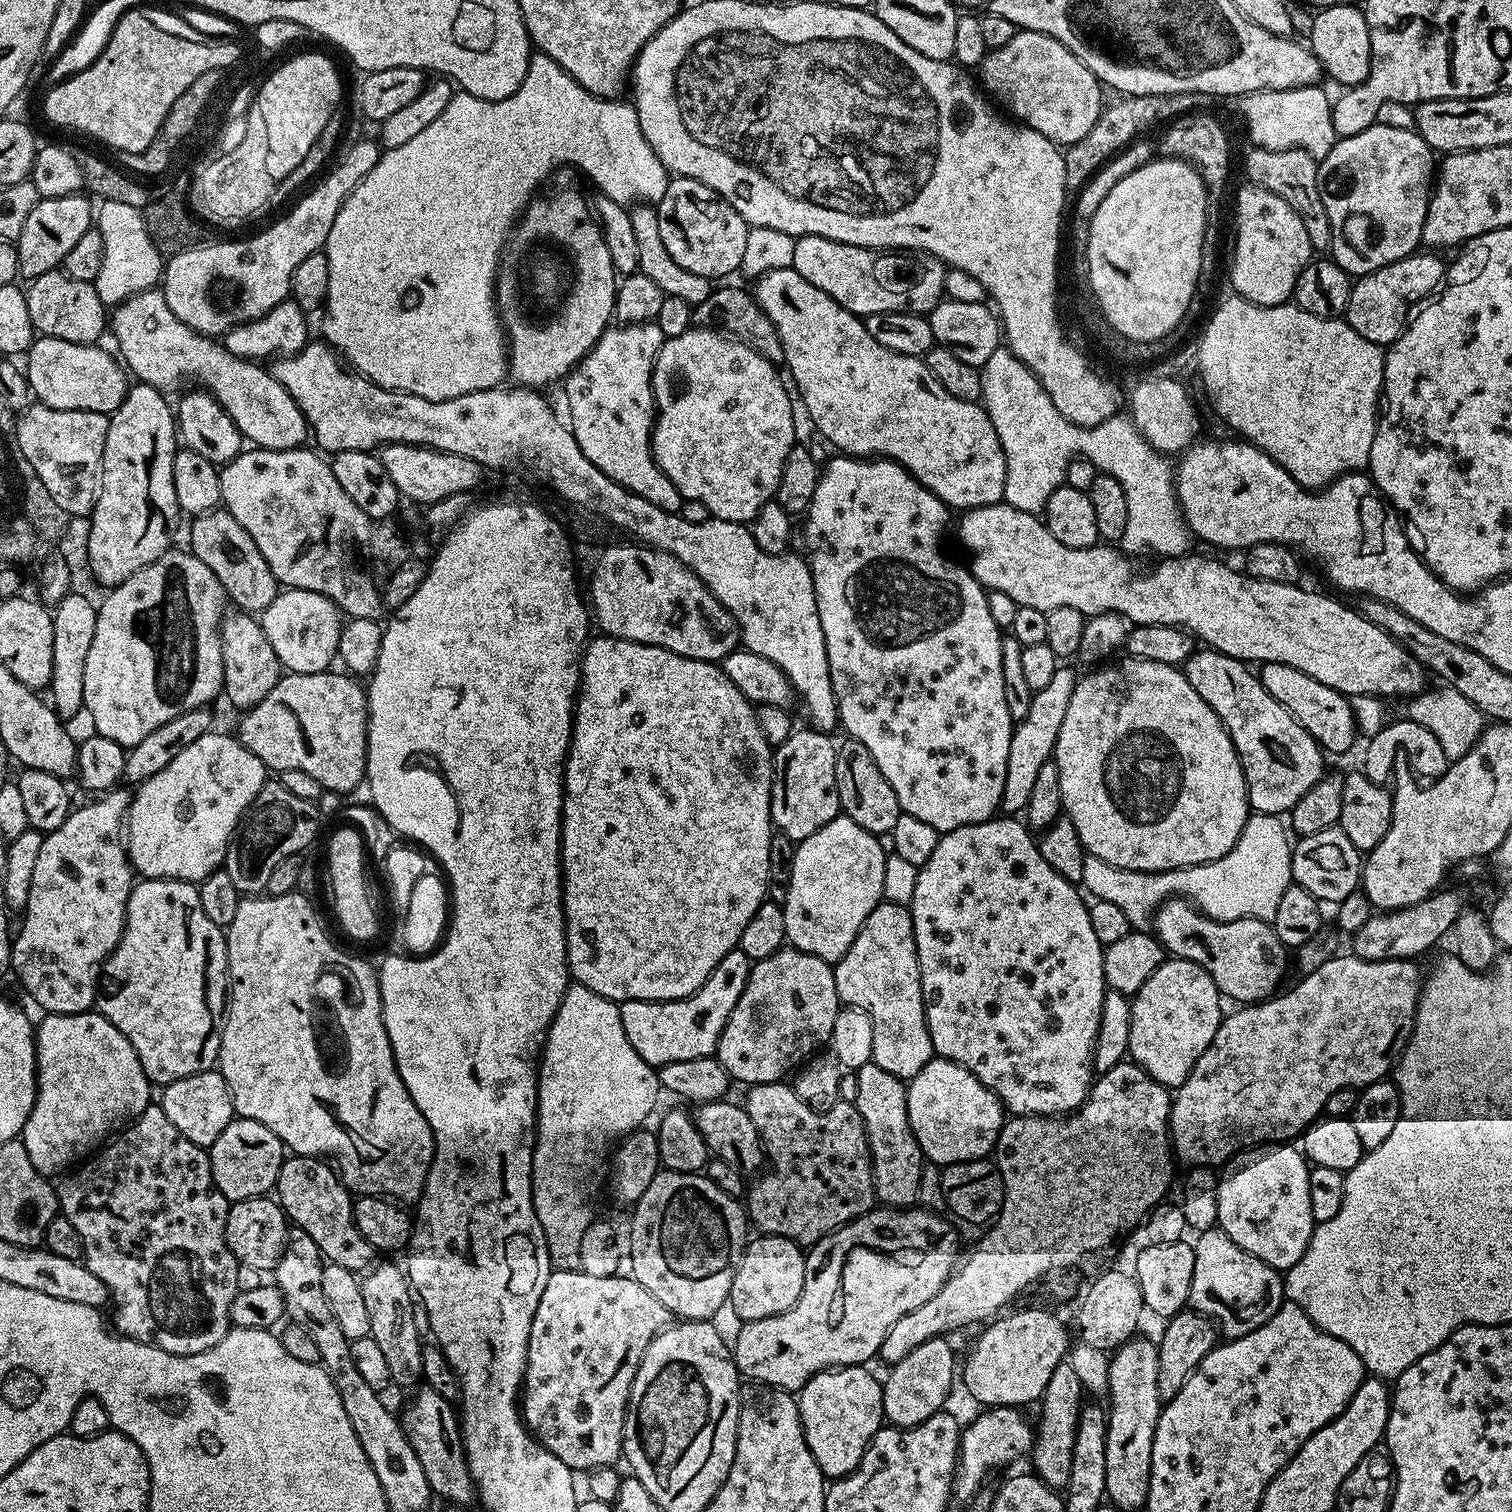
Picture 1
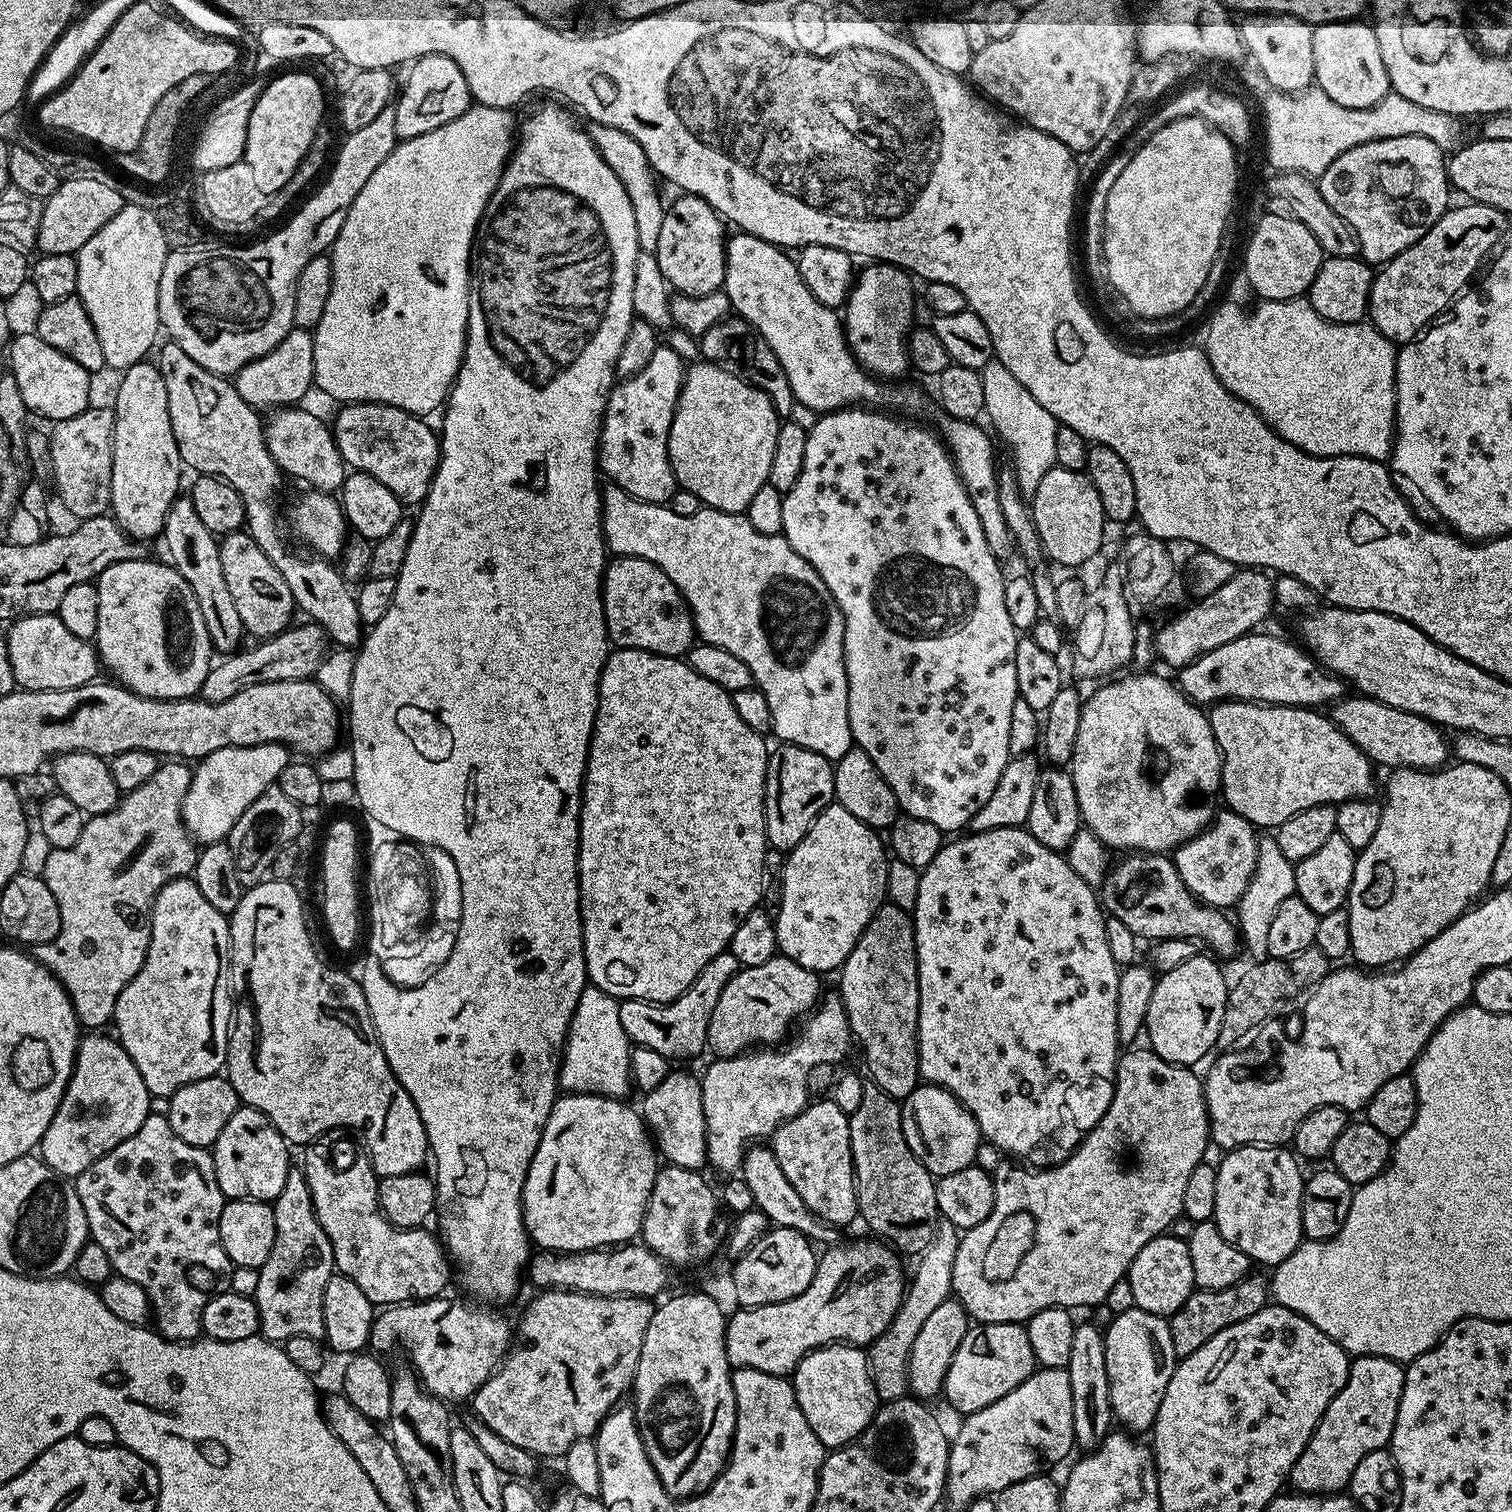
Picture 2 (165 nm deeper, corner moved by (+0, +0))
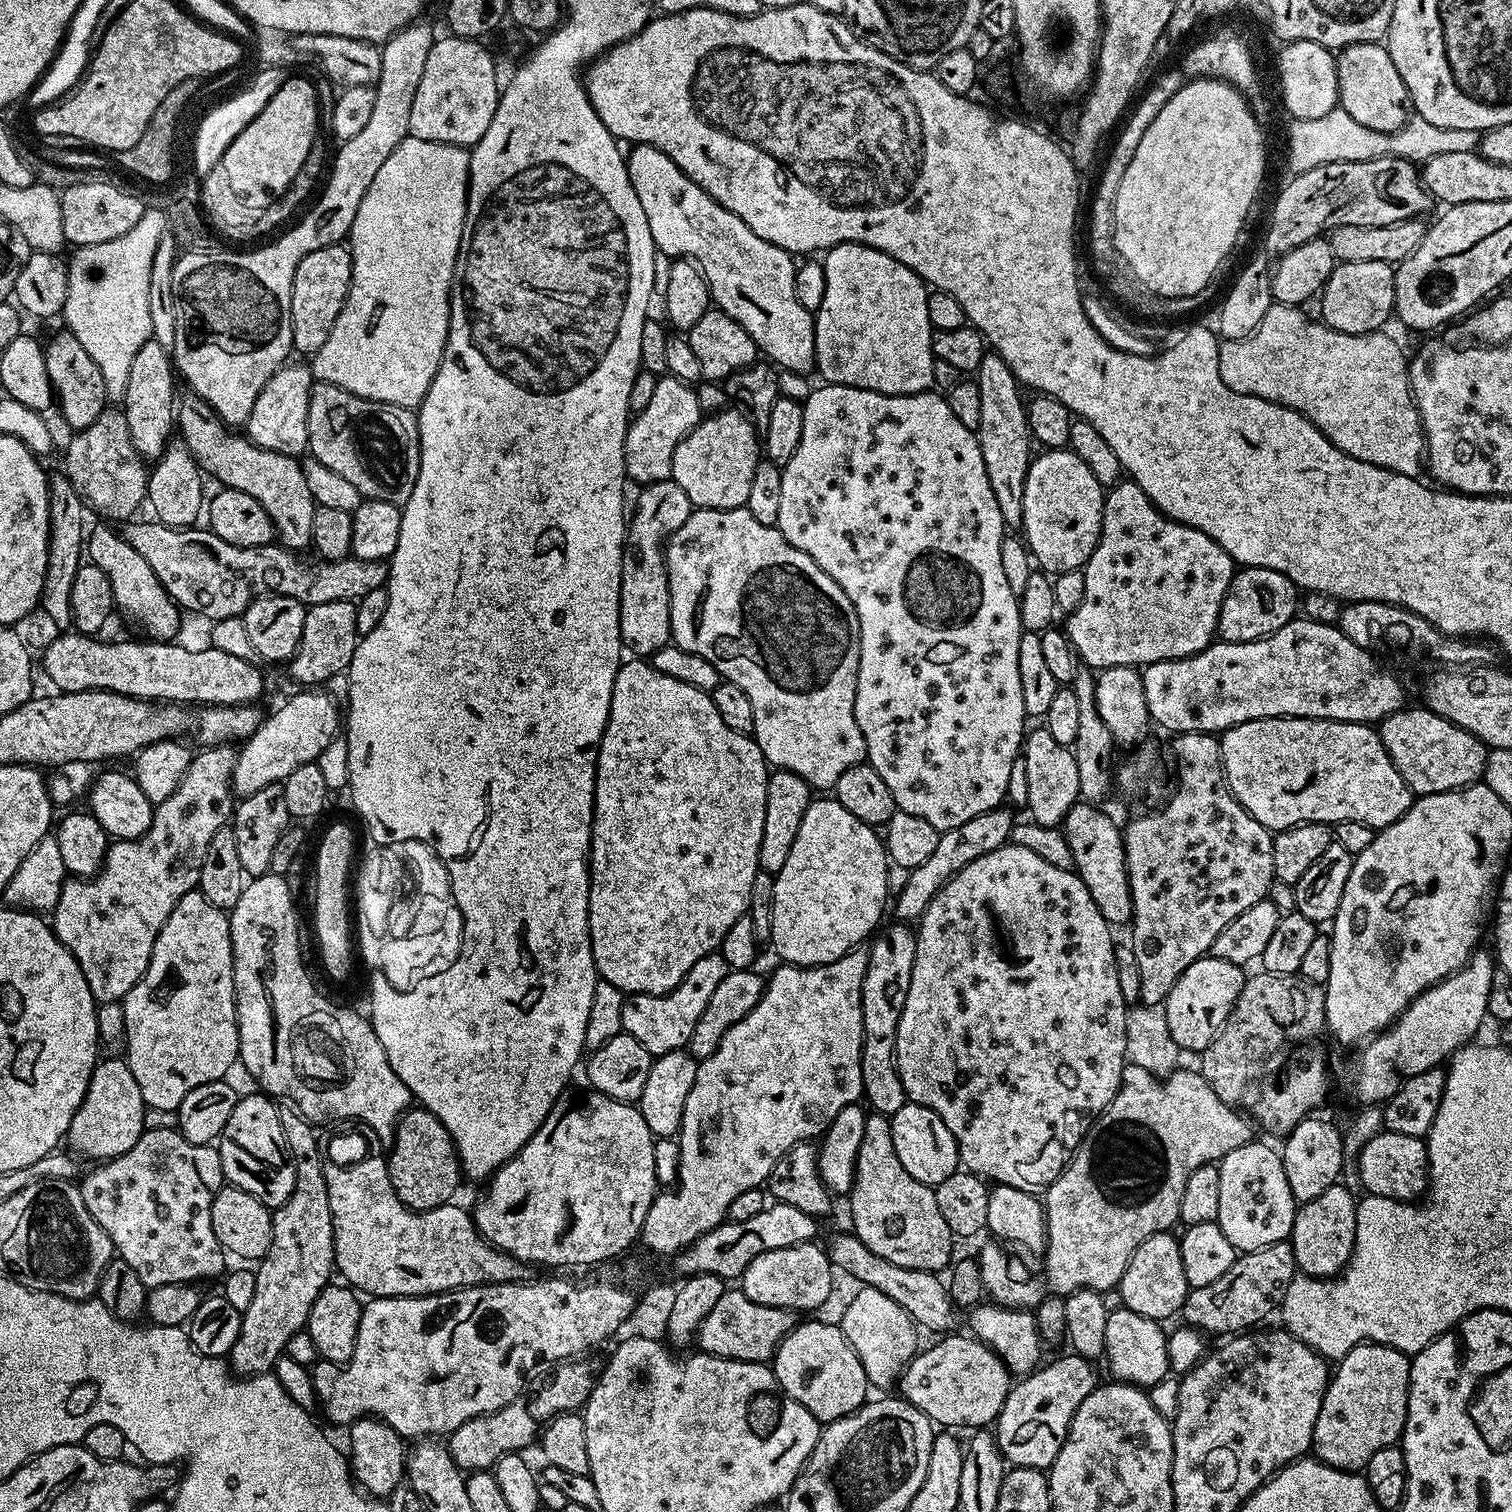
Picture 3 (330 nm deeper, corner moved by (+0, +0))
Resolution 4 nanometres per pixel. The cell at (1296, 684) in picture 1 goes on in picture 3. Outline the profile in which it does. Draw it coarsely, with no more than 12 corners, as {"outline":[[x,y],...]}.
{"outline":[[1427,706],[1378,725],[1409,788],[1477,783],[1488,745]]}

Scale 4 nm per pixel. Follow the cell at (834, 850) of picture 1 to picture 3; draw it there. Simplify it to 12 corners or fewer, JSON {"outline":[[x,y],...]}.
{"outline":[[813,799],[773,882],[784,964],[863,945],[890,900],[873,825]]}

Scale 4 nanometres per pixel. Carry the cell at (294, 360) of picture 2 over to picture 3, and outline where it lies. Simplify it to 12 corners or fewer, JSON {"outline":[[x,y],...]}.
{"outline":[[285,363],[262,386],[246,435],[299,457],[314,377]]}

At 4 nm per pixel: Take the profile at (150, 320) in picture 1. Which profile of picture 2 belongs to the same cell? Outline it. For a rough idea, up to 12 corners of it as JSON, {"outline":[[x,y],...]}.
{"outline":[[304,406],[277,408],[266,446],[285,477],[339,493],[346,465]]}

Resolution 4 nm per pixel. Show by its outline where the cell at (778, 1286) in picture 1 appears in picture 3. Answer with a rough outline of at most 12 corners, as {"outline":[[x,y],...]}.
{"outline":[[819,1243],[758,1254],[739,1287],[793,1313],[832,1296]]}

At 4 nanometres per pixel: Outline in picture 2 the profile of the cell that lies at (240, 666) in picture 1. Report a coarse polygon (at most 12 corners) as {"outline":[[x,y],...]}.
{"outline":[[191,495],[166,514],[162,541],[190,582],[217,653],[246,633],[222,575],[220,540]]}

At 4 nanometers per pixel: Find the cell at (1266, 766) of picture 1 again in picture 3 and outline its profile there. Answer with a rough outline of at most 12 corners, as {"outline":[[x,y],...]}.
{"outline":[[1275,716],[1219,733],[1273,833],[1390,826],[1414,793],[1367,724]]}

